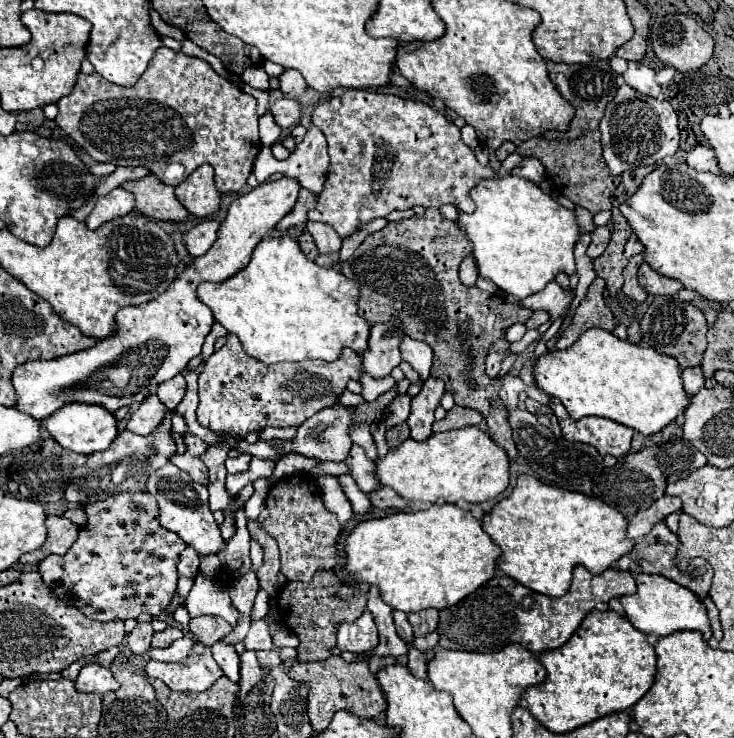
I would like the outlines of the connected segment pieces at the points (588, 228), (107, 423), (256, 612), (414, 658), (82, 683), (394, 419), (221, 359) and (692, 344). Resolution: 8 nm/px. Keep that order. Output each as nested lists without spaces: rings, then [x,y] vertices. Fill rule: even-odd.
[[[576,206],[576,208],[574,208],[574,212],[576,212],[576,220],[578,220],[578,224],[580,224],[580,230],[582,230],[582,232],[592,232],[592,230],[596,228],[596,226],[594,226],[594,222],[592,222],[590,212],[588,212],[586,208]]]
[[[78,402],[66,404],[58,412],[54,412],[46,420],[46,430],[62,448],[78,452],[78,454],[92,454],[92,452],[106,450],[118,436],[116,418],[110,412],[106,412],[106,408],[100,408],[94,404],[78,404]]]
[[[264,590],[258,592],[256,596],[256,602],[254,602],[254,610],[252,610],[252,620],[260,620],[268,614],[270,606],[268,606],[268,594]]]
[[[410,648],[408,658],[410,658],[410,662],[408,662],[410,672],[414,676],[418,676],[418,678],[422,678],[422,676],[426,678],[426,658],[424,658],[424,654],[420,650],[416,650],[416,648]]]
[[[86,664],[76,682],[74,682],[74,688],[78,692],[96,692],[96,694],[104,694],[108,690],[116,690],[118,688],[118,682],[114,680],[112,672],[104,666],[98,666],[98,664]]]
[[[400,394],[400,396],[386,408],[382,422],[384,422],[388,428],[392,428],[392,426],[396,426],[396,424],[400,424],[400,422],[406,422],[406,418],[408,418],[408,414],[410,414],[410,400],[412,400],[412,398],[410,398],[408,394]]]
[[[234,334],[226,336],[226,344],[206,360],[206,366],[198,378],[200,404],[196,410],[198,422],[218,434],[240,434],[242,438],[266,426],[290,428],[302,424],[306,418],[322,408],[336,404],[344,392],[348,380],[360,380],[362,362],[352,350],[344,350],[336,362],[302,360],[302,362],[278,362],[262,364],[252,356],[246,356],[240,340]]]
[[[656,296],[648,306],[648,312],[640,320],[640,328],[642,328],[642,340],[648,342],[660,354],[668,354],[676,358],[680,368],[702,364],[702,356],[706,350],[708,324],[704,314],[696,306],[676,300],[672,296]]]

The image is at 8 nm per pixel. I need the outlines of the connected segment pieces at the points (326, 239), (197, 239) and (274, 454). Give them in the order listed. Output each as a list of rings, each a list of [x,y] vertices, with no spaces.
[[[306,222],[306,228],[312,234],[320,254],[336,254],[340,250],[342,238],[334,232],[334,228],[330,228],[322,222]]]
[[[206,220],[206,222],[200,222],[190,232],[184,234],[184,246],[192,258],[202,256],[216,242],[218,226],[220,224],[216,220]]]
[[[240,440],[238,444],[236,444],[236,448],[238,450],[246,450],[248,454],[252,454],[252,456],[258,456],[258,458],[272,458],[272,460],[278,460],[278,450],[272,446],[272,442],[268,442],[268,440],[260,440],[260,442],[256,442],[256,444],[248,444],[246,440]]]

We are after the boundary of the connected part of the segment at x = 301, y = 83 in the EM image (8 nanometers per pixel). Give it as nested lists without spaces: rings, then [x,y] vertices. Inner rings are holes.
[[[286,70],[280,76],[280,90],[284,92],[284,96],[288,98],[298,98],[304,90],[306,90],[306,80],[296,72],[296,70]]]

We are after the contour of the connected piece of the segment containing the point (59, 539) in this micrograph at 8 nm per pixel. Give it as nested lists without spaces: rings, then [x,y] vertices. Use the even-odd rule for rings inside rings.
[[[48,516],[46,528],[48,528],[48,540],[46,540],[44,548],[40,548],[38,552],[24,554],[20,558],[22,564],[38,564],[50,554],[66,554],[70,550],[70,546],[74,544],[74,540],[78,538],[78,532],[80,532],[80,526],[72,524],[64,516]]]

